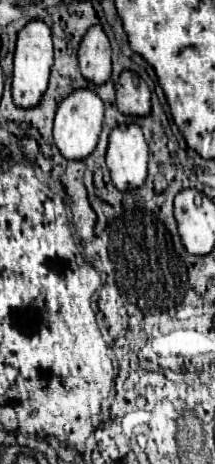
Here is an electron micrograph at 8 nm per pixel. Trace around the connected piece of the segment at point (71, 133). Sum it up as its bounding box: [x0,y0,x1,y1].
[53,89,105,159]

